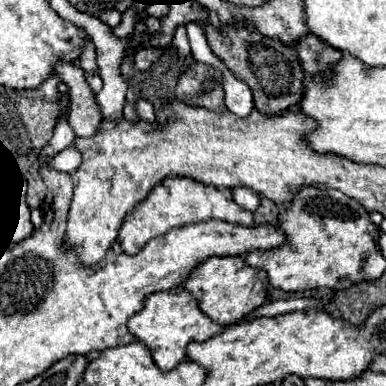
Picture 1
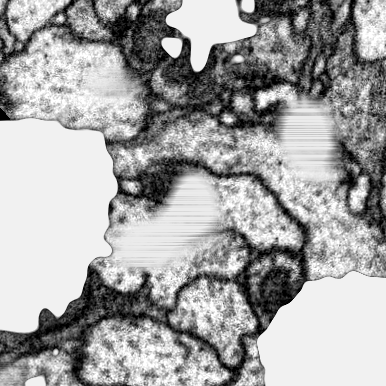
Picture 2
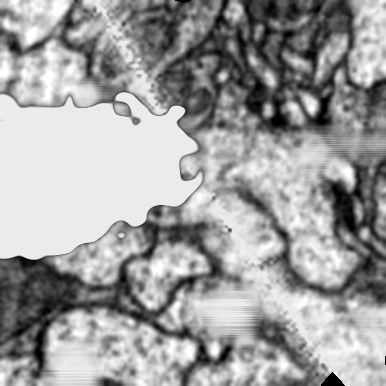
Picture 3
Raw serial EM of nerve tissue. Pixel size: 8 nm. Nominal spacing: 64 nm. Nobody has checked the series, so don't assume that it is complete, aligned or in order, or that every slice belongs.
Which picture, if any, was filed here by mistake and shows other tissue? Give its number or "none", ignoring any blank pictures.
none

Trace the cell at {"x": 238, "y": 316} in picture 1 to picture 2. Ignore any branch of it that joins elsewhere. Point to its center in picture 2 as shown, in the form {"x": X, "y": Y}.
{"x": 226, "y": 255}

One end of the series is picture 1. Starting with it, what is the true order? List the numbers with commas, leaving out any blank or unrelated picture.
1, 3, 2

